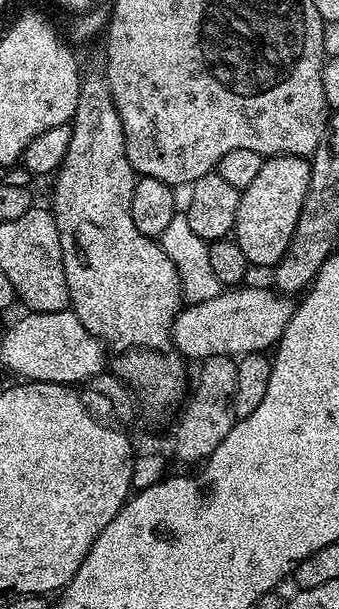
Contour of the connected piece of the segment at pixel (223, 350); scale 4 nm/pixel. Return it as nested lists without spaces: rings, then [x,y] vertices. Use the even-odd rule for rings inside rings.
[[[229,287],[215,295],[215,299],[192,302],[182,308],[173,321],[173,347],[182,358],[232,357],[272,350],[285,333],[295,308],[292,296],[277,292],[276,288],[245,289]]]

